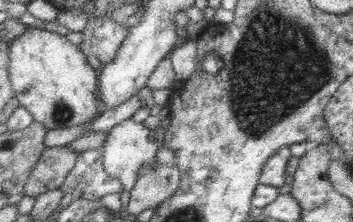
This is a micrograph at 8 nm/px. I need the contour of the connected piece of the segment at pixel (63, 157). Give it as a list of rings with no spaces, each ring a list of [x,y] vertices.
[[[44,148],[27,177],[23,194],[36,198],[48,189],[58,189],[73,168],[77,153],[70,148]]]

